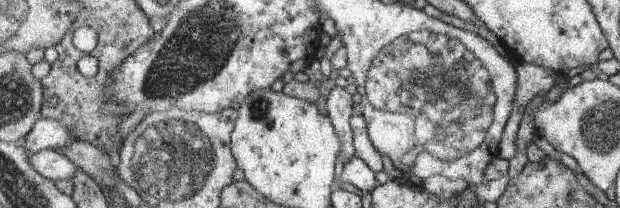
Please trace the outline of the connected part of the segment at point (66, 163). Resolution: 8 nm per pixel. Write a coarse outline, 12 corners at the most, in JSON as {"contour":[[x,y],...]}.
{"contour":[[58,151],[30,154],[30,164],[54,182],[78,168]]}

